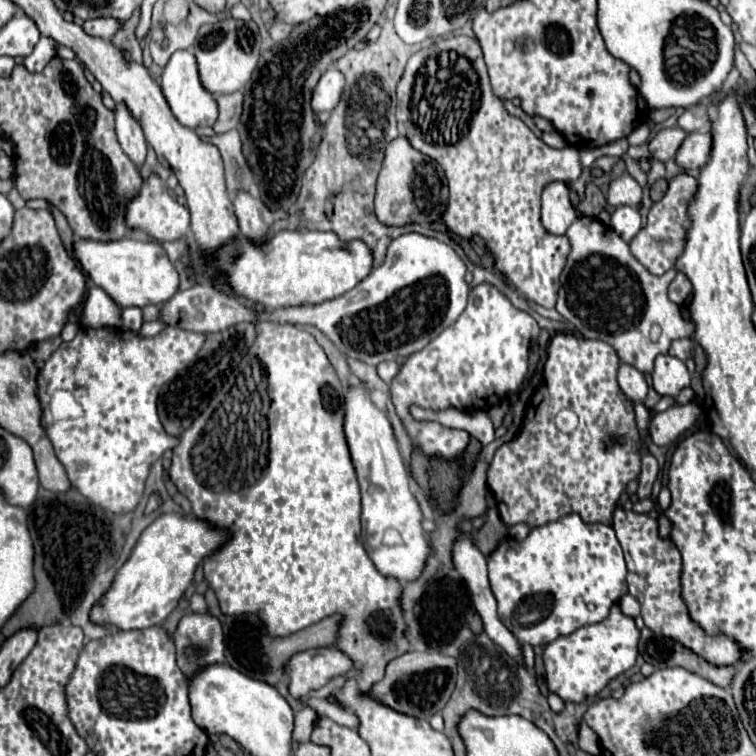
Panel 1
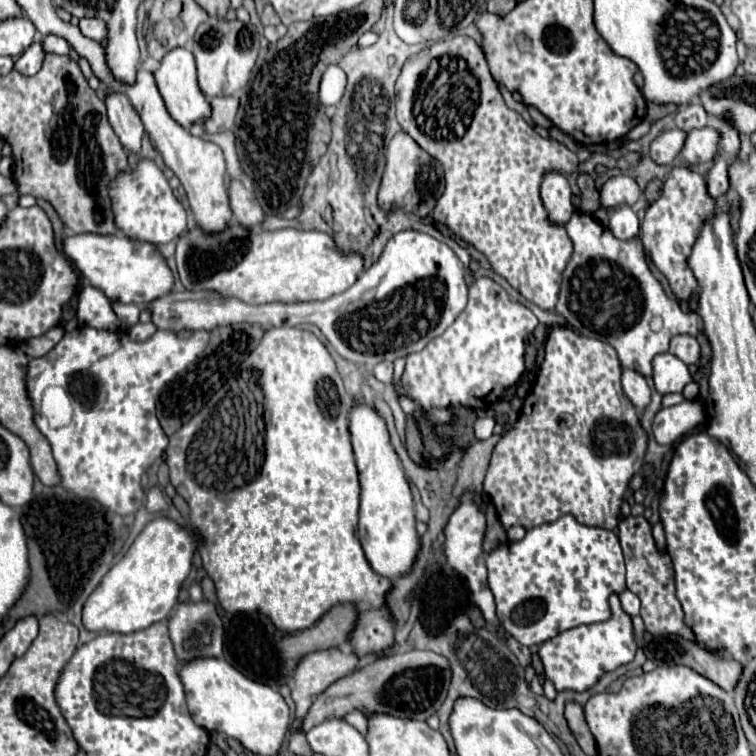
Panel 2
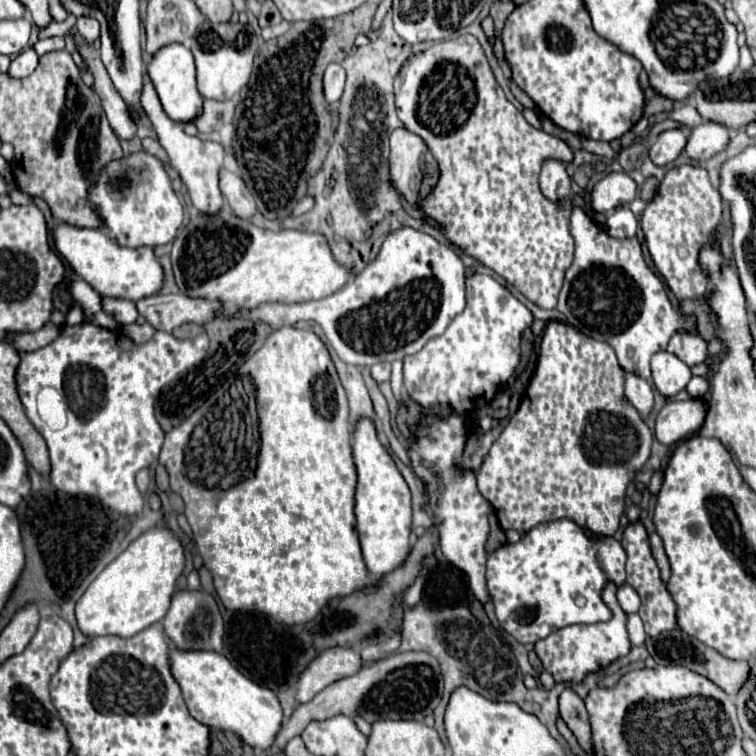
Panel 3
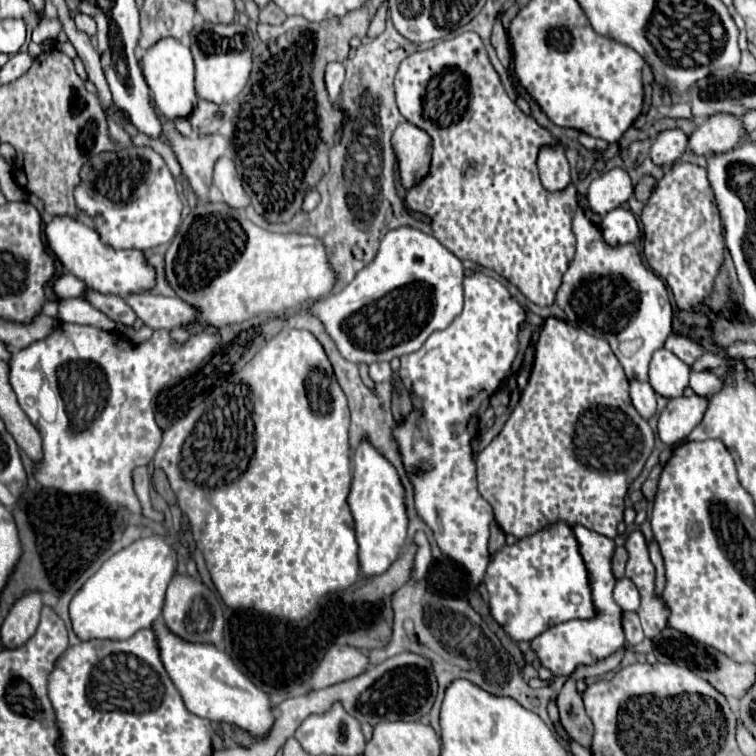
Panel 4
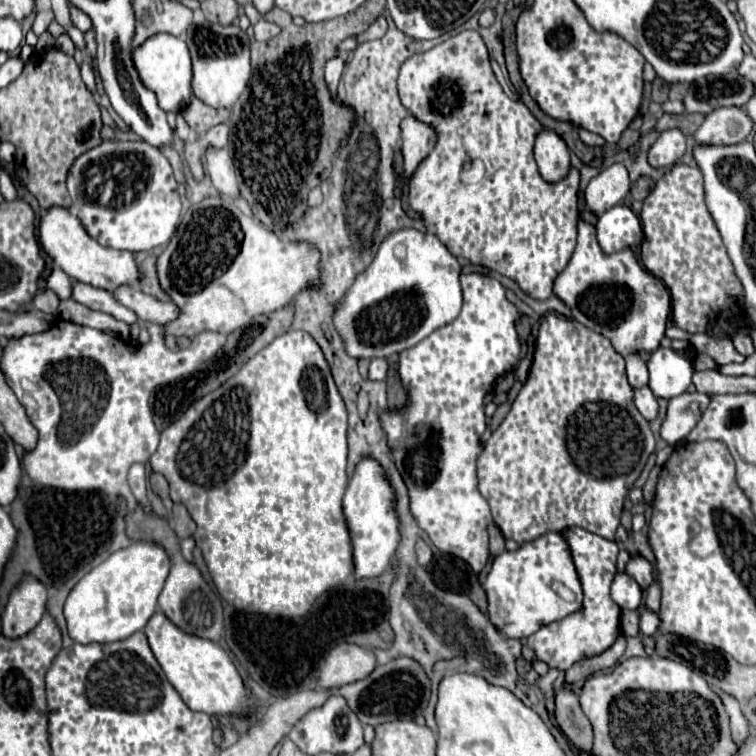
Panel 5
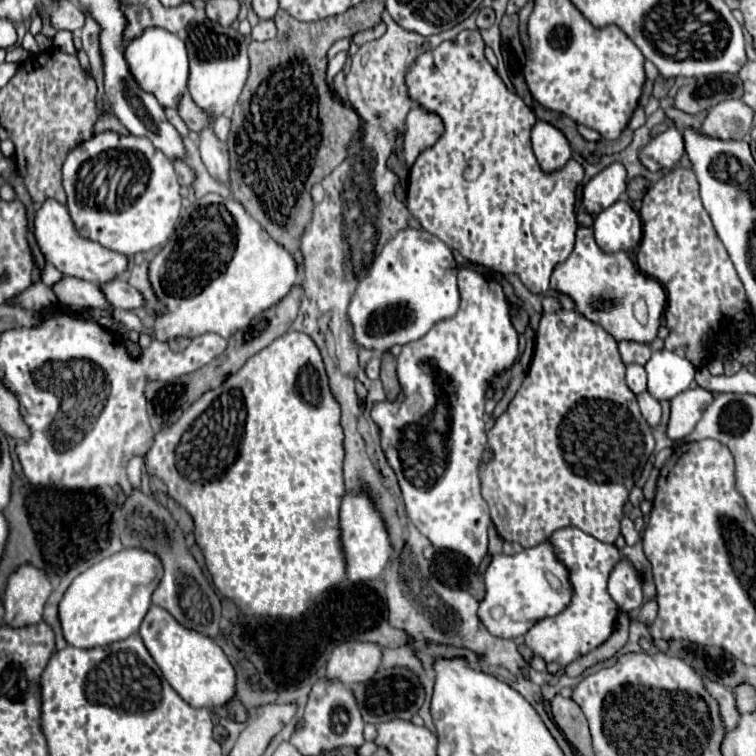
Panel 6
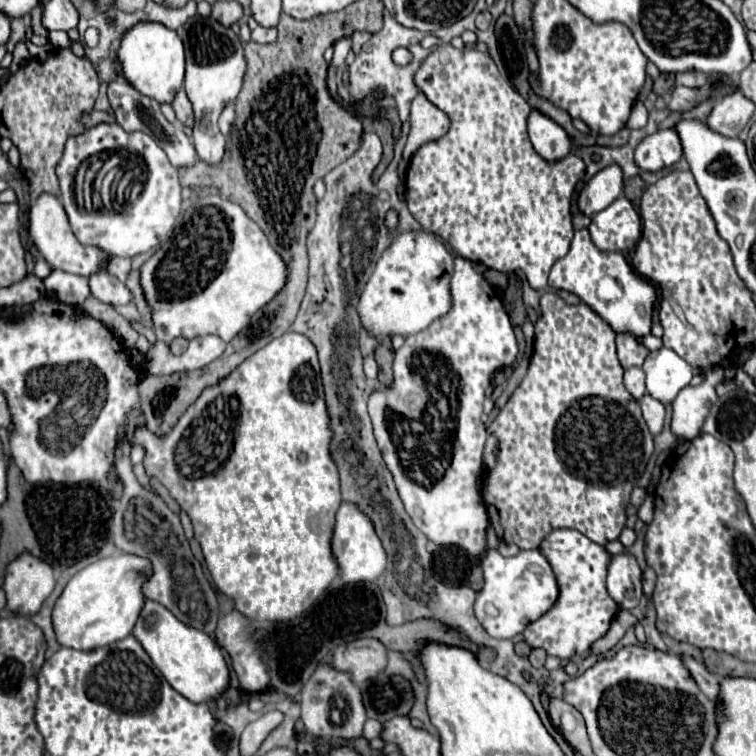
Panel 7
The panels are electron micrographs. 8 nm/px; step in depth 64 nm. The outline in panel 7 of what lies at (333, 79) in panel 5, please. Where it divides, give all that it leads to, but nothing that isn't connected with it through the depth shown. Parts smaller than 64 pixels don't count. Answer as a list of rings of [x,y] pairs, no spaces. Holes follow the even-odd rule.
[[[346,36],[346,38],[342,38],[342,40],[338,40],[336,44],[334,44],[334,58],[332,58],[332,66],[340,66],[340,64],[344,64],[344,60],[346,60],[346,54],[350,52],[350,46],[352,46],[352,40]]]

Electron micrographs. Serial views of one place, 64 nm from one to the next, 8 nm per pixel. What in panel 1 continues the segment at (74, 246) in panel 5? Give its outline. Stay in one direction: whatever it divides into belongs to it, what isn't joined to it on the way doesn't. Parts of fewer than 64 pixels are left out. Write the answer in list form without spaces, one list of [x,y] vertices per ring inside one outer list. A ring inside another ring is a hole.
[[[130,236],[110,242],[76,238],[72,242],[72,254],[80,262],[82,270],[90,276],[90,280],[122,308],[144,308],[148,304],[158,306],[178,292],[178,272],[158,242],[142,242]]]

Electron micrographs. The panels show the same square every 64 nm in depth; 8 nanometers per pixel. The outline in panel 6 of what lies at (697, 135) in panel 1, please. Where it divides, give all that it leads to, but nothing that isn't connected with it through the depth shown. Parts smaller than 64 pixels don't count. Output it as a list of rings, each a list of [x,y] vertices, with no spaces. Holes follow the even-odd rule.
[[[724,100],[708,110],[702,132],[720,140],[740,140],[752,128],[754,110],[742,100]]]

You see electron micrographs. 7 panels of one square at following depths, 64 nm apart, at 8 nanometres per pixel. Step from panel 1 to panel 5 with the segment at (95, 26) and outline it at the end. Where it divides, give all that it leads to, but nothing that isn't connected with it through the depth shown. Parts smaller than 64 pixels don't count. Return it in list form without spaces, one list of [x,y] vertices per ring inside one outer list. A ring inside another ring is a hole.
[[[70,4],[70,20],[72,20],[72,24],[74,24],[78,30],[82,30],[82,32],[86,32],[86,30],[92,28],[92,20],[90,20],[84,12],[80,12],[78,8],[74,8],[72,4]]]

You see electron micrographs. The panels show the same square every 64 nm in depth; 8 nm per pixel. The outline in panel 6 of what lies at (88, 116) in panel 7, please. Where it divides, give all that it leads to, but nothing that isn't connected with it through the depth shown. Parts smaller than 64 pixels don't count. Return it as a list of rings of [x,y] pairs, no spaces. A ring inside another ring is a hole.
[[[98,114],[98,120],[96,120],[96,132],[102,132],[102,130],[114,130],[114,132],[120,132],[120,134],[128,134],[128,130],[124,130],[124,126],[118,122],[118,118],[114,114]]]

